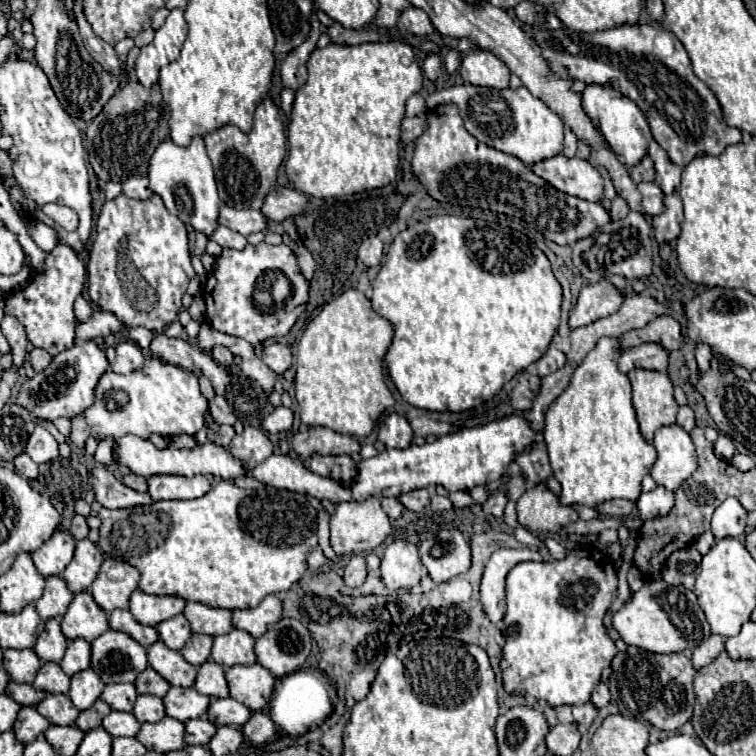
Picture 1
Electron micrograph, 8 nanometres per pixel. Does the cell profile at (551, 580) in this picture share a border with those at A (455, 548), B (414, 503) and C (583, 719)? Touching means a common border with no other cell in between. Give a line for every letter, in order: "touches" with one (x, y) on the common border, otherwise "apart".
A: apart
B: apart
C: touches (581, 703)

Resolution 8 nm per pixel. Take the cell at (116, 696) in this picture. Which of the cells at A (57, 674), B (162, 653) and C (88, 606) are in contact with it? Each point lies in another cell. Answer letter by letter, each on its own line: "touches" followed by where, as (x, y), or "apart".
A: apart
B: apart
C: apart

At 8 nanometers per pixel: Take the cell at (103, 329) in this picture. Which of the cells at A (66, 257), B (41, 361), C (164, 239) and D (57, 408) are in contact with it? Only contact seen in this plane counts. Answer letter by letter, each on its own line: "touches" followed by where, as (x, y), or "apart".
A: touches (74, 330)
B: apart
C: touches (113, 315)
D: touches (84, 339)

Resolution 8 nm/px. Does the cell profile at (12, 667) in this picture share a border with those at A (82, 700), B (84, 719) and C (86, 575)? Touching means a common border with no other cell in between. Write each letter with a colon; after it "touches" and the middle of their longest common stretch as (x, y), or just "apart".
A: apart
B: apart
C: apart

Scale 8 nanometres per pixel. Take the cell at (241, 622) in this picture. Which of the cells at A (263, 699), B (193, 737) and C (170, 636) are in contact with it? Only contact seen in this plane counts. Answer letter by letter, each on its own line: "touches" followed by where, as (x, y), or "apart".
A: apart
B: apart
C: apart

